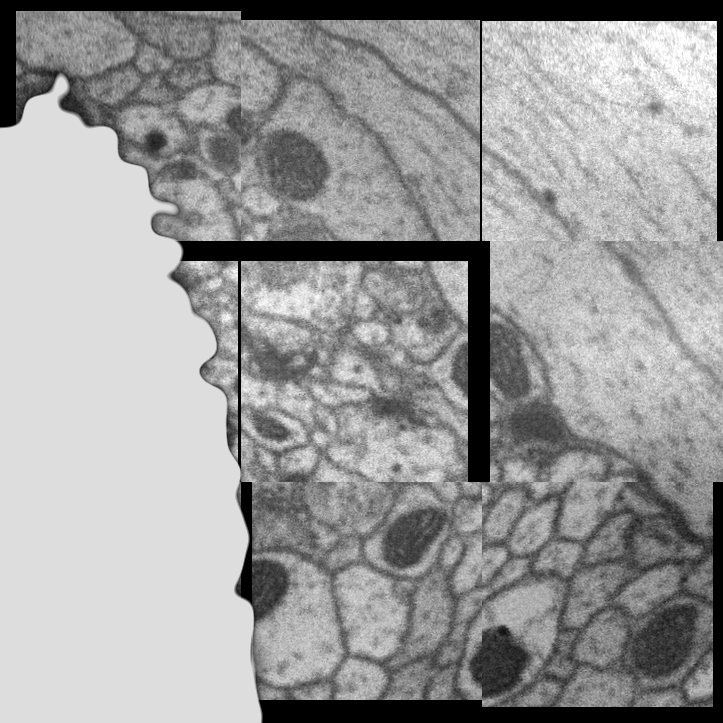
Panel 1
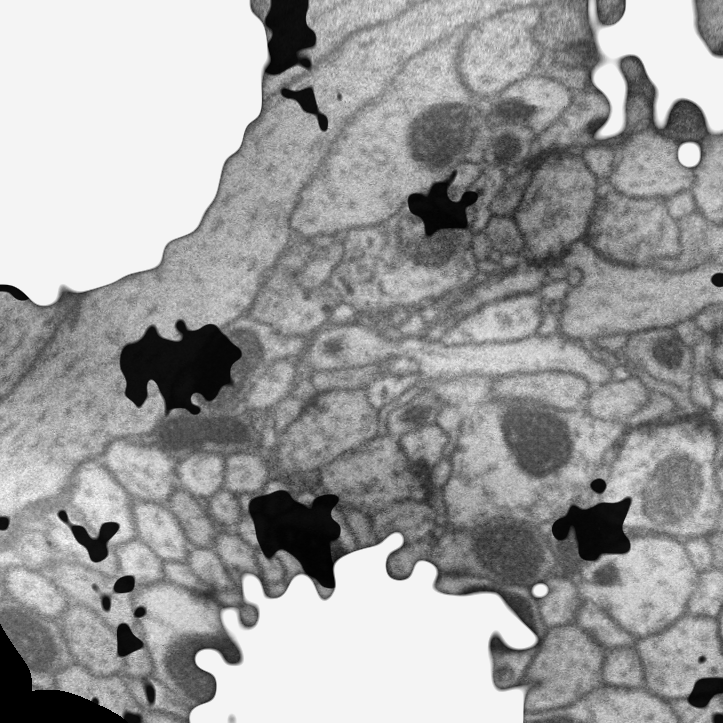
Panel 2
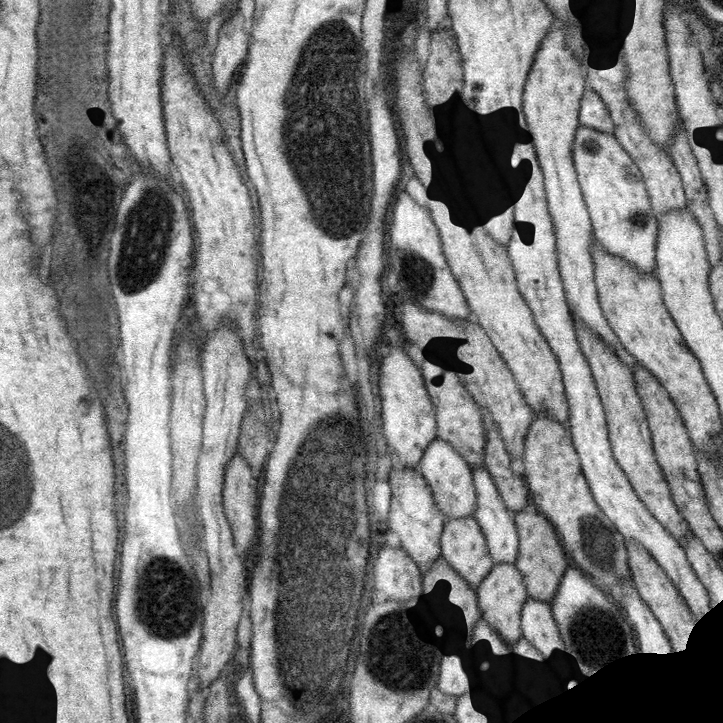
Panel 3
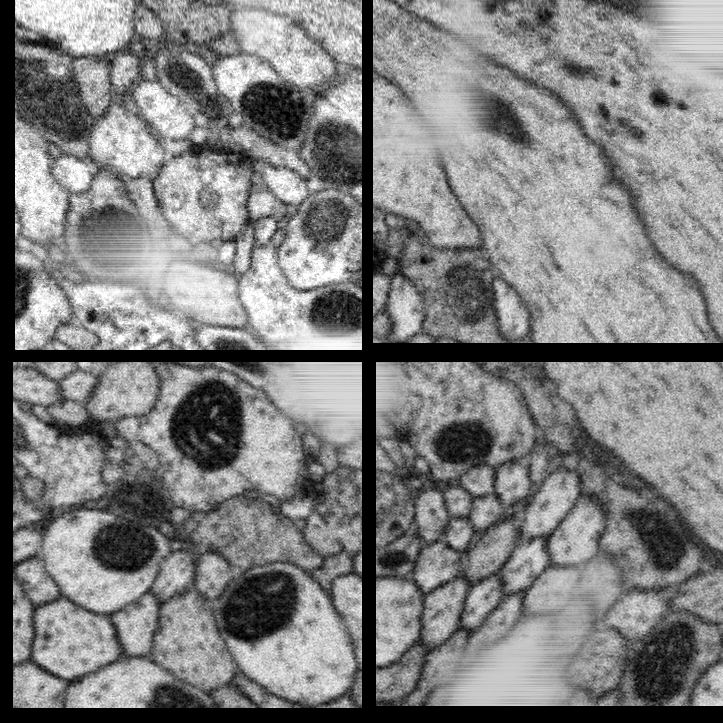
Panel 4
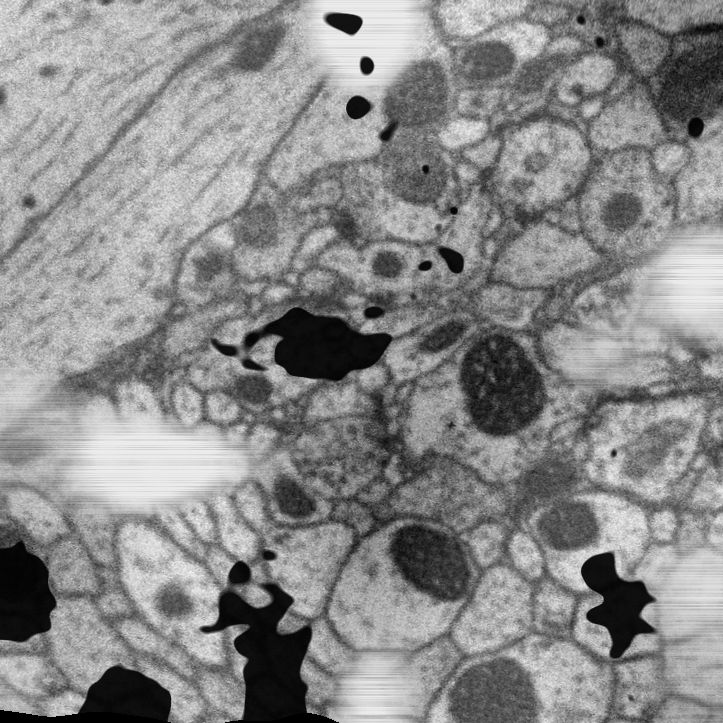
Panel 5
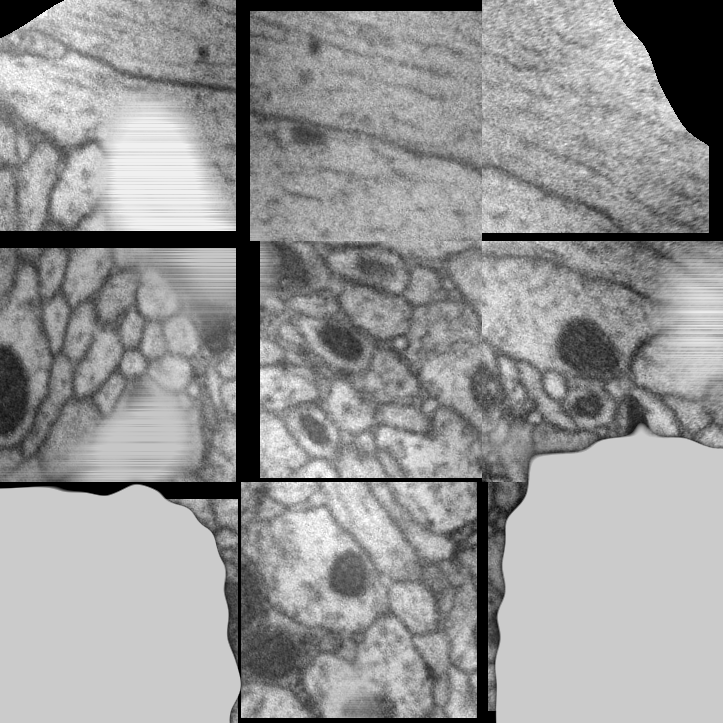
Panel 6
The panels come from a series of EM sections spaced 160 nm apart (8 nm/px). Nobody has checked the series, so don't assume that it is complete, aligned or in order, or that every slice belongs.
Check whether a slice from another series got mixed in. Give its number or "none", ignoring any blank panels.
3

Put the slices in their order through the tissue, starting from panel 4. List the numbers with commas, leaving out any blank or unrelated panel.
4, 5, 1, 2, 6

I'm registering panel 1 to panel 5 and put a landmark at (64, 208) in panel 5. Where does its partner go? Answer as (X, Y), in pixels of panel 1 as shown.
(656, 309)

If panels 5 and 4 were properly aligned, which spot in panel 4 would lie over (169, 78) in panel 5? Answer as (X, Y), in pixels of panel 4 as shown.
(570, 148)

